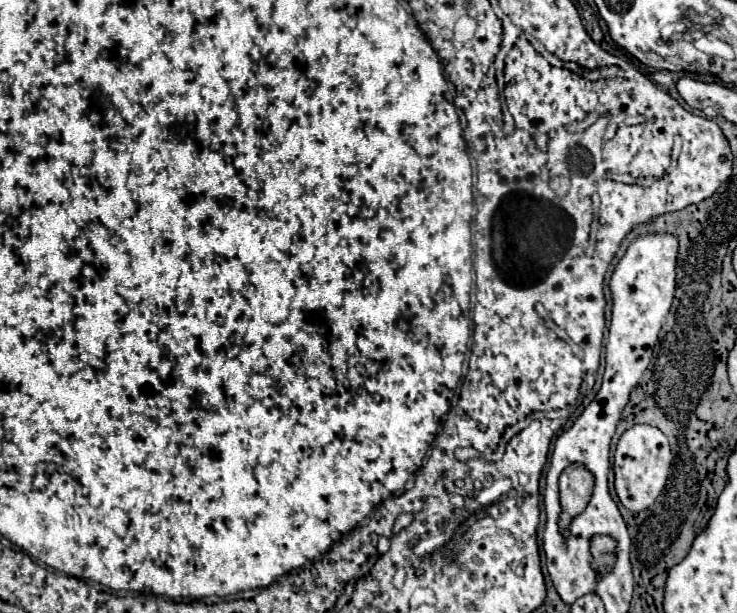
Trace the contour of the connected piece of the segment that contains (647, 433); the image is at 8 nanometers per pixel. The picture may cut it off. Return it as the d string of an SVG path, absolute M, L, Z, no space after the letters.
M633 425L631 429L627 429L617 443L612 468L615 476L615 493L623 507L633 513L649 509L667 483L671 461L673 451L669 447L669 441L657 427Z

